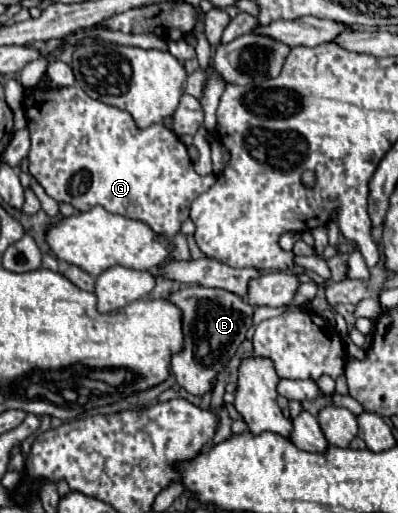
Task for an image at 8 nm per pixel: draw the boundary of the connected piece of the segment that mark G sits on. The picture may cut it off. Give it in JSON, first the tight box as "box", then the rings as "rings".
{"box":[23,87,217,239],"rings":[[[35,87],[31,93],[27,93],[23,105],[27,113],[27,127],[31,131],[29,173],[43,185],[47,195],[59,203],[73,205],[77,211],[89,211],[95,205],[101,205],[109,213],[141,221],[157,235],[171,239],[189,219],[189,207],[193,199],[211,189],[217,179],[213,173],[205,177],[195,173],[187,147],[163,123],[153,123],[153,127],[139,129],[127,111],[95,101],[79,87]]]}

